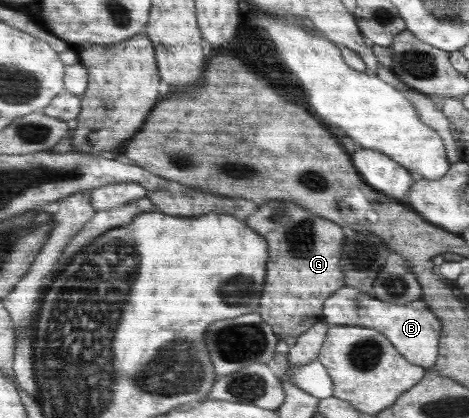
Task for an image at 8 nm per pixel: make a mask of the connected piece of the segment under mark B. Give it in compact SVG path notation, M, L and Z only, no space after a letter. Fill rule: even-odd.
M345 285L324 301L321 319L330 326L356 325L376 329L408 362L426 369L430 368L438 358L442 325L438 322L438 318L430 312L425 302L420 298L404 306L396 306L383 300L376 300L372 298L372 294L370 296L368 294L370 293L360 292L360 289Z

